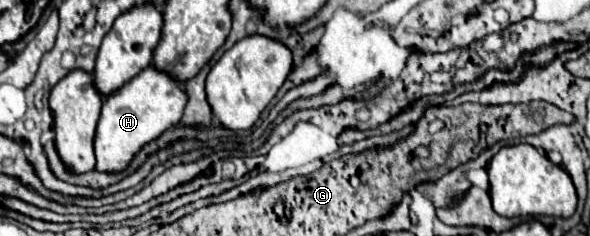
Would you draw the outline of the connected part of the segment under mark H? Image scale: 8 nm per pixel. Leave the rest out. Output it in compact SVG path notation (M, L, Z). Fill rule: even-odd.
M148 66L136 80L130 80L120 92L114 92L104 100L102 114L96 126L94 136L94 154L96 154L96 170L116 174L130 166L132 158L146 146L148 142L160 138L170 126L180 122L184 112L184 90L182 84L172 80L168 74L156 72L156 68Z

